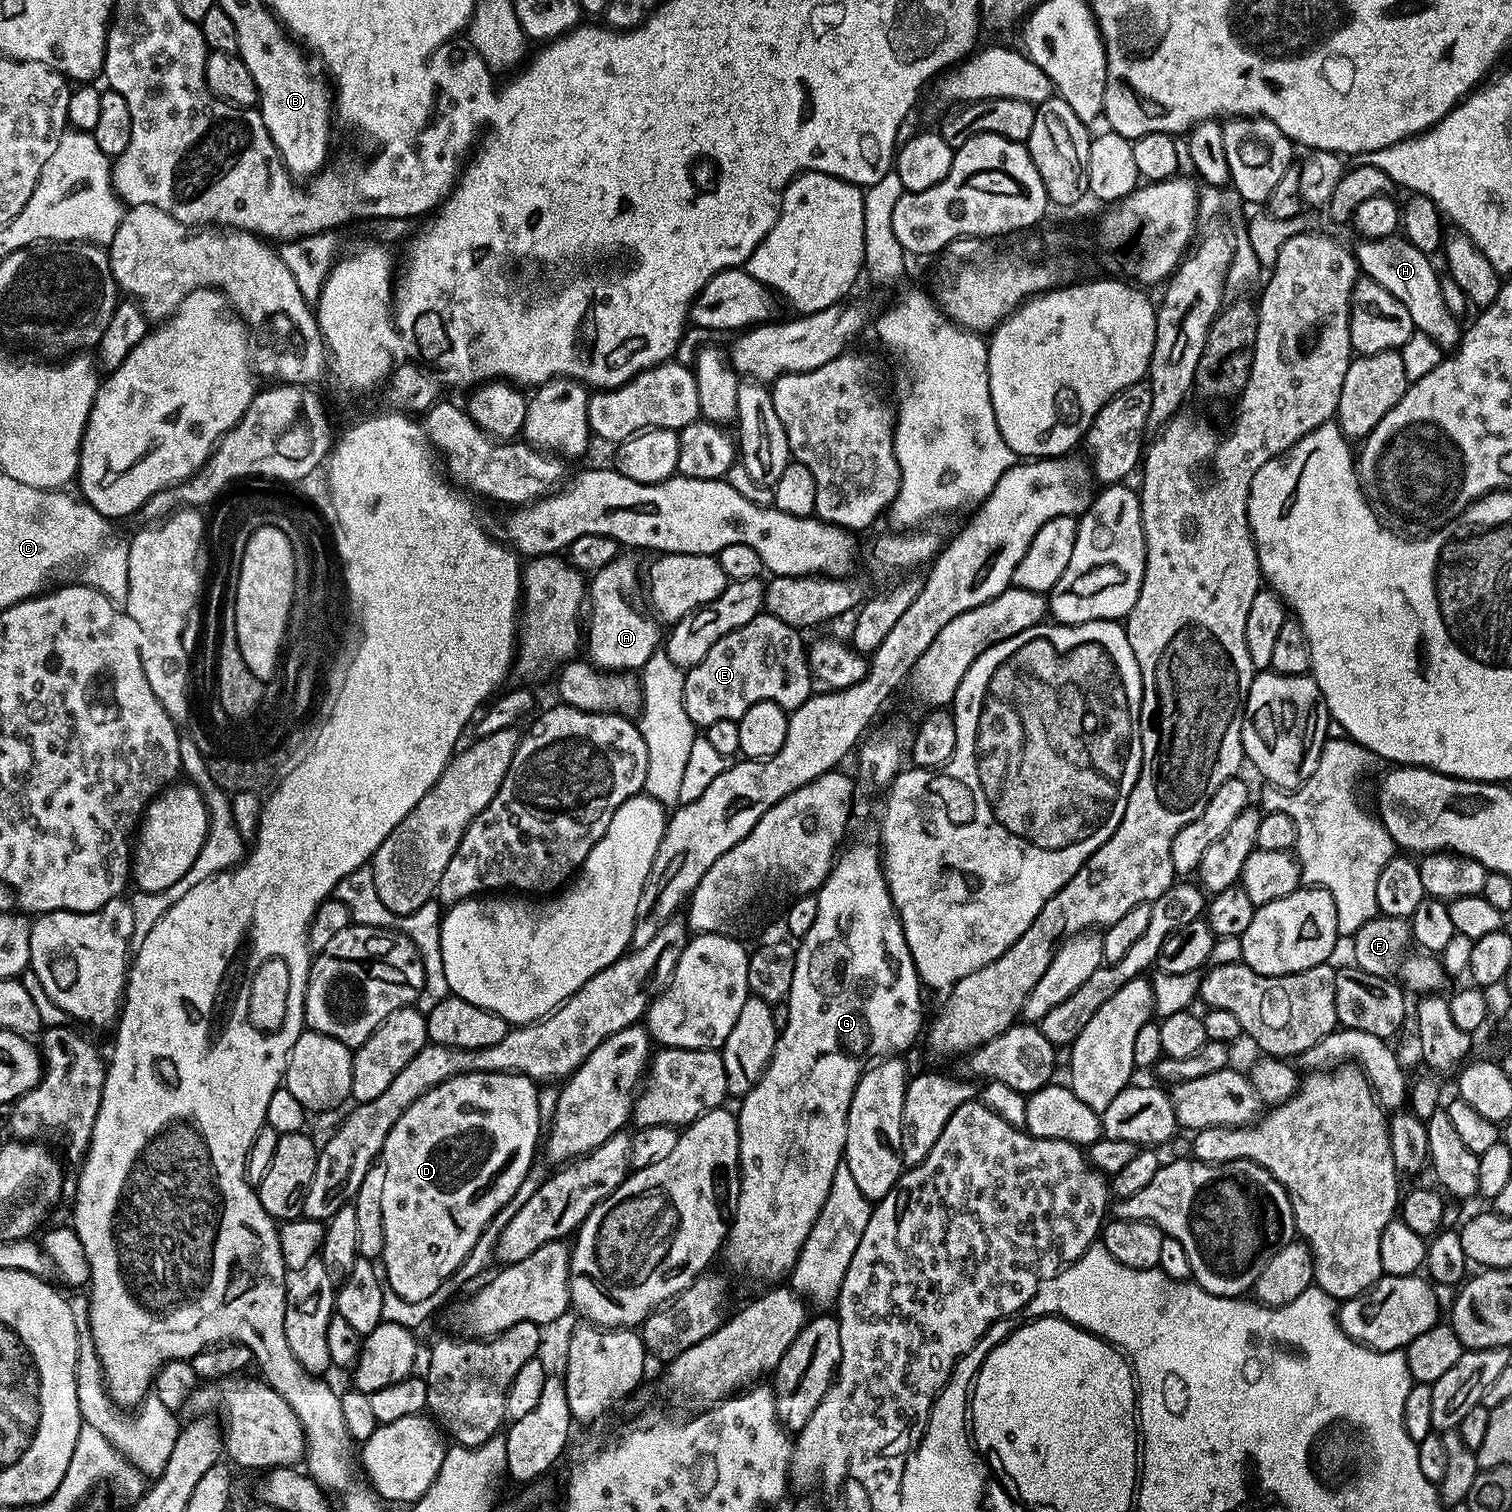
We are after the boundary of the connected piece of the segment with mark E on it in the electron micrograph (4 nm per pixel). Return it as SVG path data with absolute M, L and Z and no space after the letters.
M761 614L748 620L738 630L718 638L710 648L710 654L698 662L698 666L687 669L684 678L684 709L693 724L701 729L710 726L710 722L723 720L739 721L758 702L774 702L779 708L791 710L802 706L813 695L814 677L808 665L805 641L800 641L801 633L777 616Z

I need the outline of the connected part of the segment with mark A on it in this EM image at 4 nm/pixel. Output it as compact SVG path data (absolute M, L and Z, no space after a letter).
M617 558L611 564L599 569L595 573L596 576L590 580L590 587L587 589L586 596L592 600L592 624L596 628L600 628L600 632L596 632L592 637L587 637L586 648L588 644L588 652L592 655L592 660L597 669L600 670L640 670L643 669L646 661L650 659L653 652L657 651L659 642L662 640L662 632L660 636L661 625L655 619L647 620L640 612L635 612L628 605L628 600L624 597L624 579L627 578L628 572L624 569L623 559Z

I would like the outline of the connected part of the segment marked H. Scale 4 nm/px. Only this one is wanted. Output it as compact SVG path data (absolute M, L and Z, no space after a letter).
M1391 236L1374 240L1363 239L1354 255L1359 271L1369 280L1386 286L1410 310L1413 329L1419 335L1428 337L1442 350L1452 350L1462 339L1462 324L1456 321L1454 313L1444 301L1444 288L1440 285L1440 276L1431 264L1431 257L1413 246L1402 236Z

